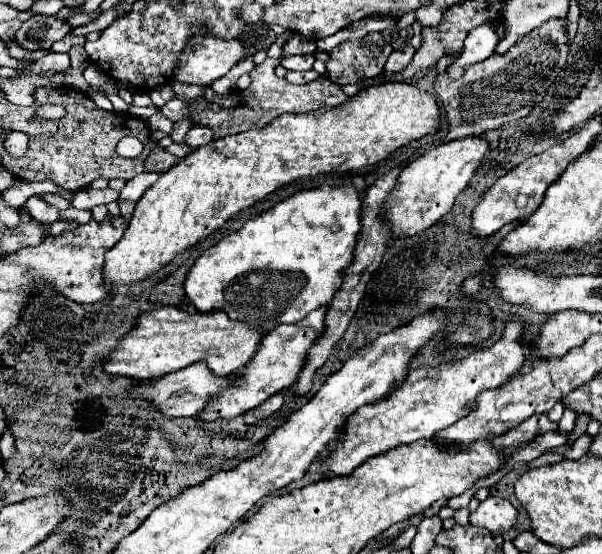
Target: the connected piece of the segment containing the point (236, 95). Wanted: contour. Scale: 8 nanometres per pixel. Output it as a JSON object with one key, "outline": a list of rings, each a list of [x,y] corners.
{"outline":[[[265,62],[251,70],[251,86],[247,90],[235,90],[227,96],[217,96],[211,88],[207,88],[205,98],[211,102],[211,106],[203,112],[195,112],[191,108],[185,108],[185,102],[181,102],[179,98],[169,100],[161,108],[161,112],[171,122],[177,122],[181,118],[189,118],[195,124],[209,126],[215,132],[215,138],[223,138],[227,134],[239,134],[239,132],[245,132],[249,128],[263,128],[273,118],[281,116],[283,112],[311,112],[311,110],[319,110],[323,106],[339,106],[347,100],[343,90],[337,84],[331,84],[331,80],[327,76],[319,76],[317,80],[313,80],[309,84],[295,86],[295,84],[289,84],[285,78],[275,76],[271,64],[265,64]]]}

